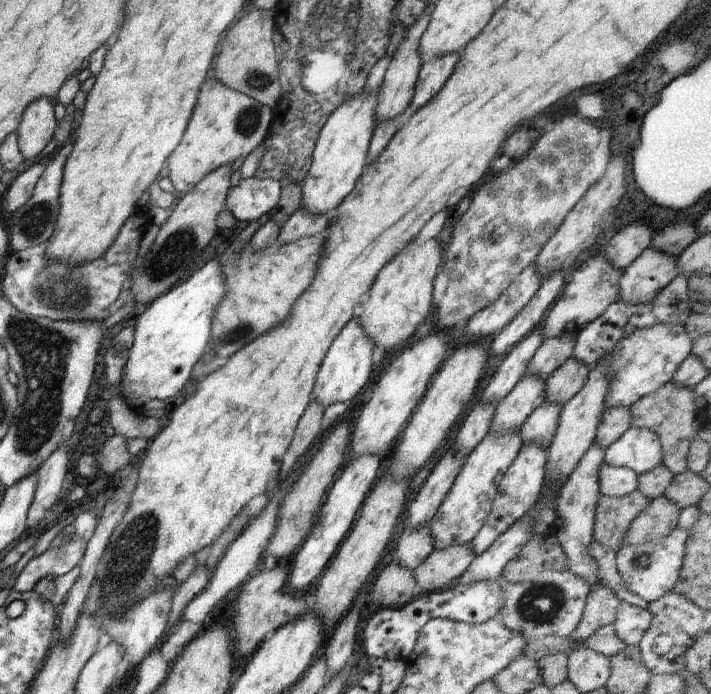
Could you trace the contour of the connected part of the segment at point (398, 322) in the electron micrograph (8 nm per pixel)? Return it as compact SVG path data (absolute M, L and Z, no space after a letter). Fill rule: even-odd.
M438 237L424 244L413 239L404 250L400 250L388 264L384 264L376 276L367 296L362 302L364 312L358 317L366 336L385 352L396 350L417 332L417 326L433 310L433 282L442 266L443 250Z

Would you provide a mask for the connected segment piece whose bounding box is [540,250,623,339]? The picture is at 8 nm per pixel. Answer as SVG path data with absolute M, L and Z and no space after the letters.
M602 250L586 260L572 274L572 280L566 284L562 296L554 301L546 318L541 322L542 338L560 338L570 332L579 333L592 320L606 312L606 308L616 300L619 300L618 284L623 271L614 268Z

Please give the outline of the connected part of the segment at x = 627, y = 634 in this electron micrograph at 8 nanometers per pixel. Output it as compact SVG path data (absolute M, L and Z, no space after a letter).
M621 601L612 625L626 645L638 647L640 640L652 626L652 614L639 606Z

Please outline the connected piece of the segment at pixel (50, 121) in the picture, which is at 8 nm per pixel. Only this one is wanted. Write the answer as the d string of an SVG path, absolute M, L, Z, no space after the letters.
M38 98L24 110L18 130L17 143L24 160L36 160L54 136L57 120L54 116L54 101Z

